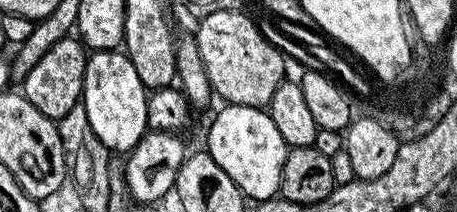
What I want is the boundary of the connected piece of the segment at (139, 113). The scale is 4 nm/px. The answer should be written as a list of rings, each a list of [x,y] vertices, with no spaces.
[[[121,49],[96,50],[87,57],[81,105],[88,112],[92,132],[111,152],[129,152],[146,133],[146,85],[136,76],[132,60]]]

